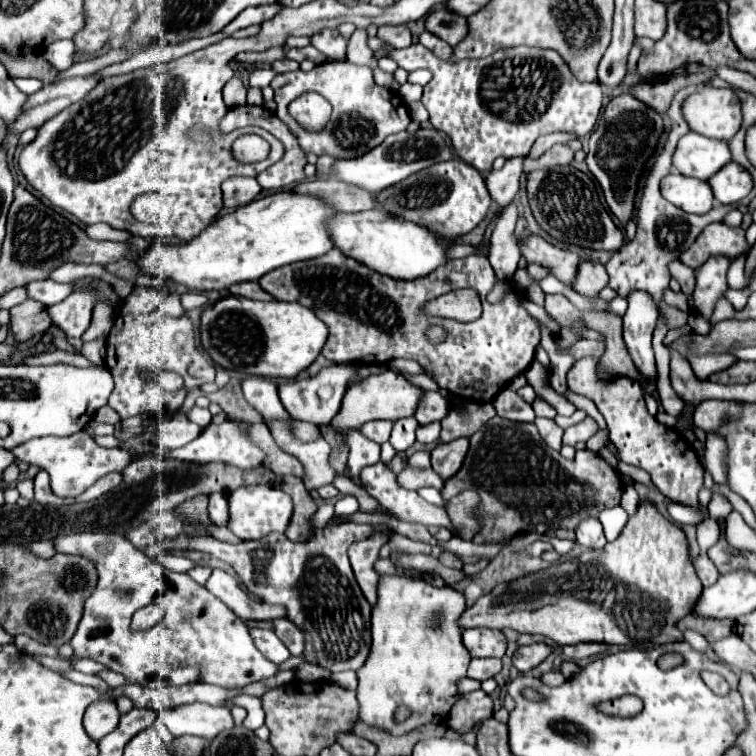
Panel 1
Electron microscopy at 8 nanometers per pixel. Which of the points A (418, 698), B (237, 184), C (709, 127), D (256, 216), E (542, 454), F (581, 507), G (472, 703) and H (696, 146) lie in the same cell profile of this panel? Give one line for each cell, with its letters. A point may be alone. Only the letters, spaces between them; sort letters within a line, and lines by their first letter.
A
B
C
D
E F
G
H

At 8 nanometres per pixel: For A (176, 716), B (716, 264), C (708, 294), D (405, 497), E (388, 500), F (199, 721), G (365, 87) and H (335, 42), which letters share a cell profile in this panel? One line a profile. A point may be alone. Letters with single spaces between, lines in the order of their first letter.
A F
B C
D E
G
H

